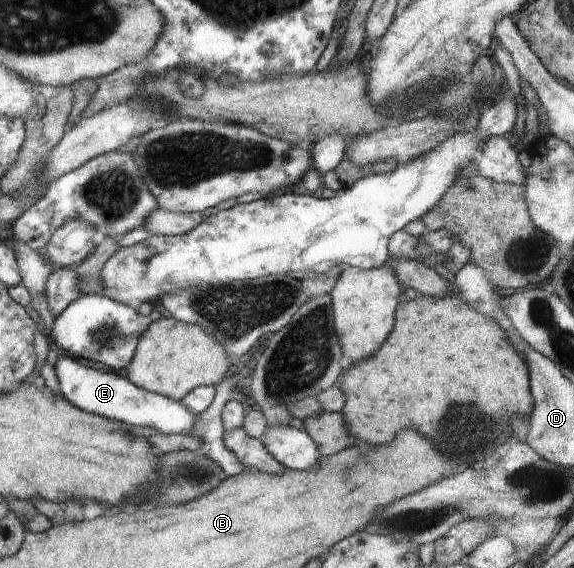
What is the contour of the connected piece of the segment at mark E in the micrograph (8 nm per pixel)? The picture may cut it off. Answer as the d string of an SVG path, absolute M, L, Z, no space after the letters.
M62 355L54 364L57 380L59 382L60 394L63 395L71 404L85 412L101 415L118 423L127 424L127 426L147 427L148 429L160 430L165 434L187 434L193 431L197 424L197 414L191 412L182 401L174 401L169 397L158 395L142 389L133 384L123 373L103 372L103 370L94 370L82 360L73 356Z

